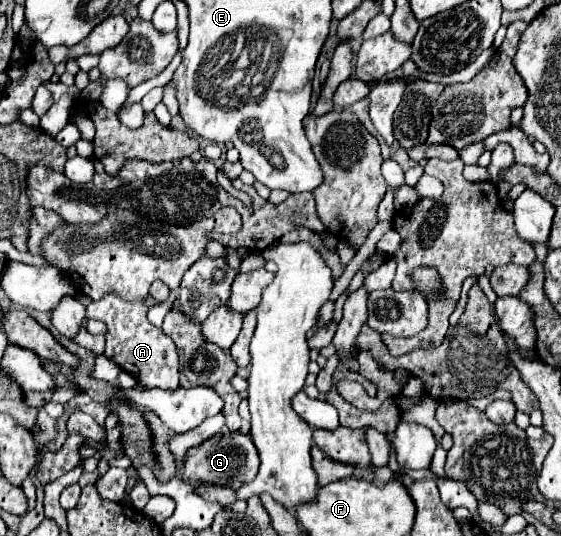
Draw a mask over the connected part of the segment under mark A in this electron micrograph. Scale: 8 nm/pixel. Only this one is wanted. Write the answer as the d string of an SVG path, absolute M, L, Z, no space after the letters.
M107 295L101 301L91 301L87 305L87 317L101 319L107 325L109 345L105 349L105 355L111 361L115 361L123 371L137 375L137 379L143 383L145 389L151 389L151 387L173 389L175 385L179 385L177 349L173 341L163 333L163 329L147 321L147 307L143 305L143 299L127 303L119 297Z

